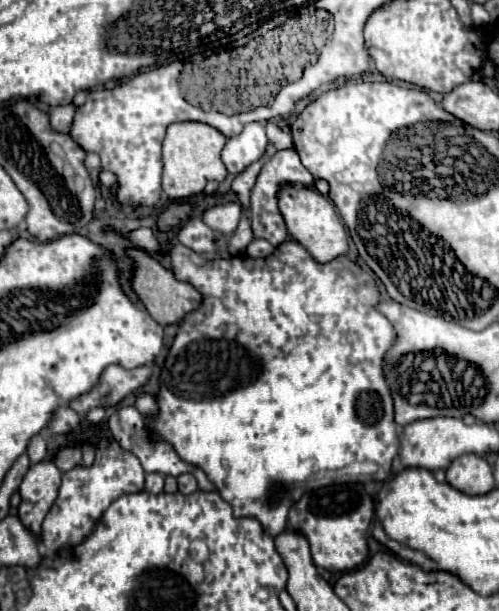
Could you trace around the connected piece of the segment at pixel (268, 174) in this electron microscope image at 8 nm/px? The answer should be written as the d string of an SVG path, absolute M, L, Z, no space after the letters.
M295 147L275 151L267 159L263 169L259 171L257 183L255 183L253 191L251 191L251 227L253 227L253 235L259 237L259 239L269 241L273 247L281 245L287 239L287 227L285 227L285 221L283 221L283 217L279 213L279 207L277 207L277 189L285 181L295 183L295 185L313 185L315 183L313 175L301 165Z

